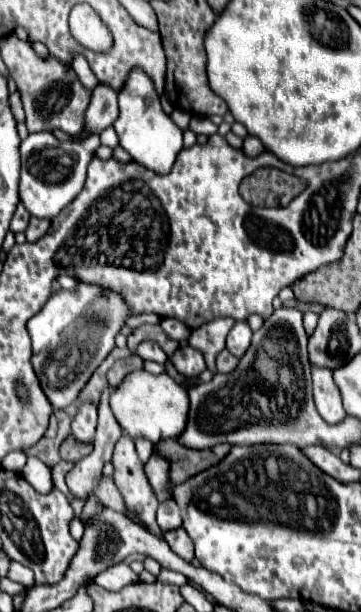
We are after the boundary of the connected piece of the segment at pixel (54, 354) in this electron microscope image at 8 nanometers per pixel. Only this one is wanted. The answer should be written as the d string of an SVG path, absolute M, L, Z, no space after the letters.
M79 282L73 292L69 292L69 290L53 292L51 298L47 300L47 304L41 308L41 312L35 314L29 320L27 328L29 328L31 340L33 340L33 358L31 358L31 362L33 362L35 374L41 382L41 388L47 394L47 398L51 400L53 408L61 410L61 408L69 406L79 396L81 388L87 384L91 374L97 370L97 366L113 350L115 336L125 326L129 316L131 316L131 310L129 310L129 306L127 306L127 302L123 300L121 294L115 294L113 290L107 290L107 288L97 286L97 284Z

